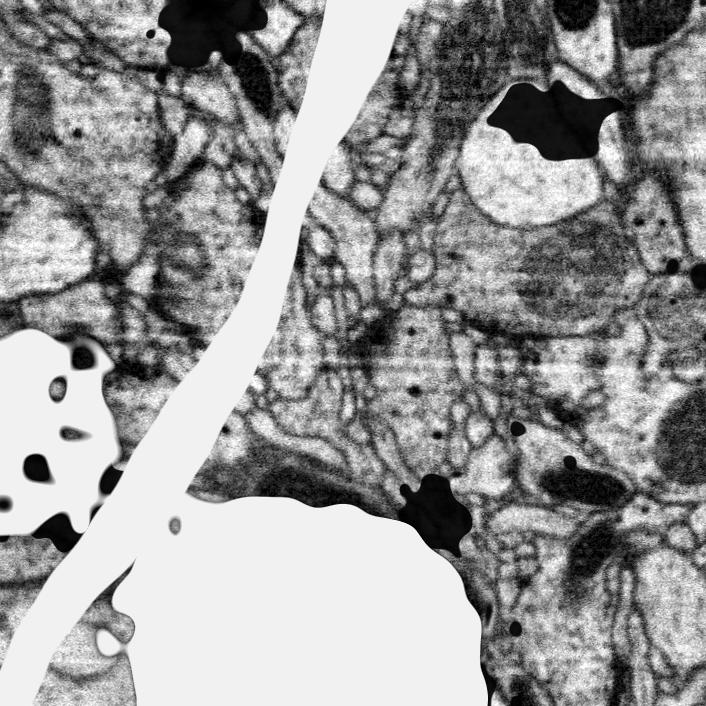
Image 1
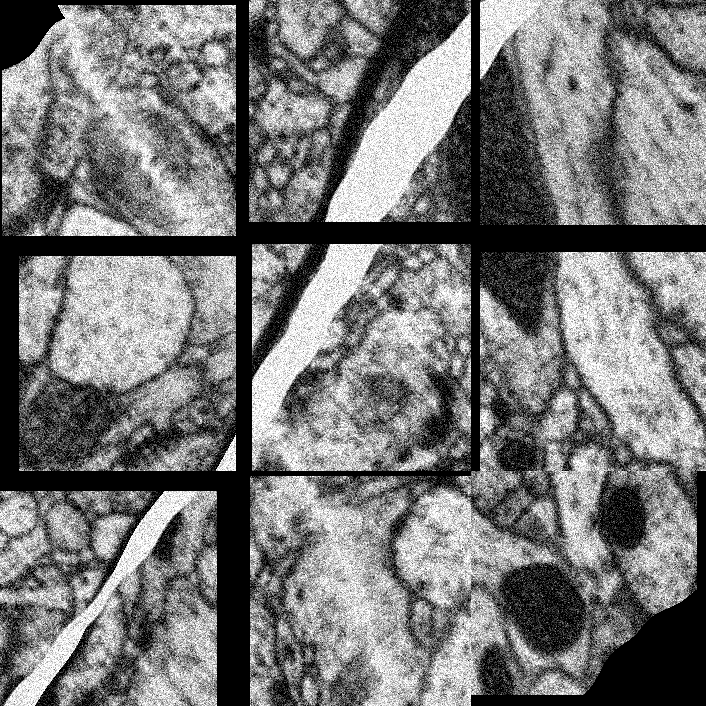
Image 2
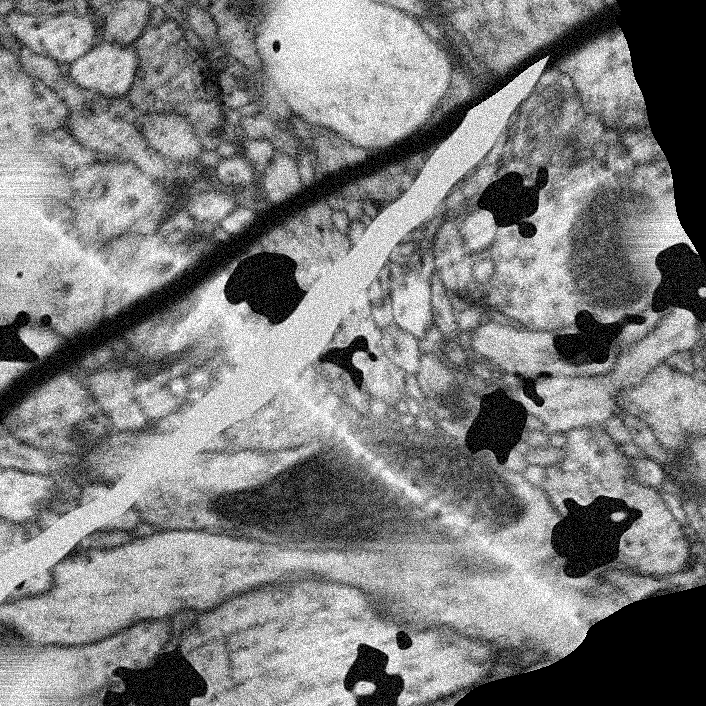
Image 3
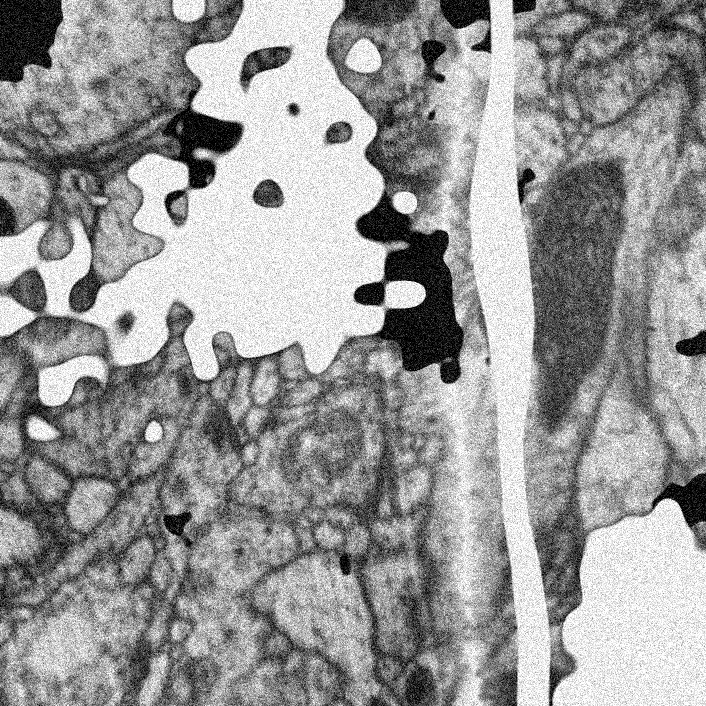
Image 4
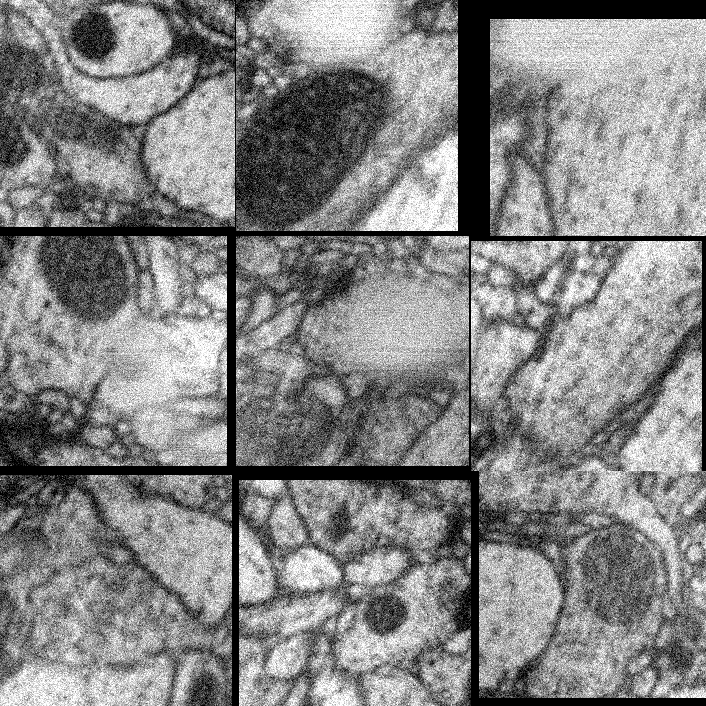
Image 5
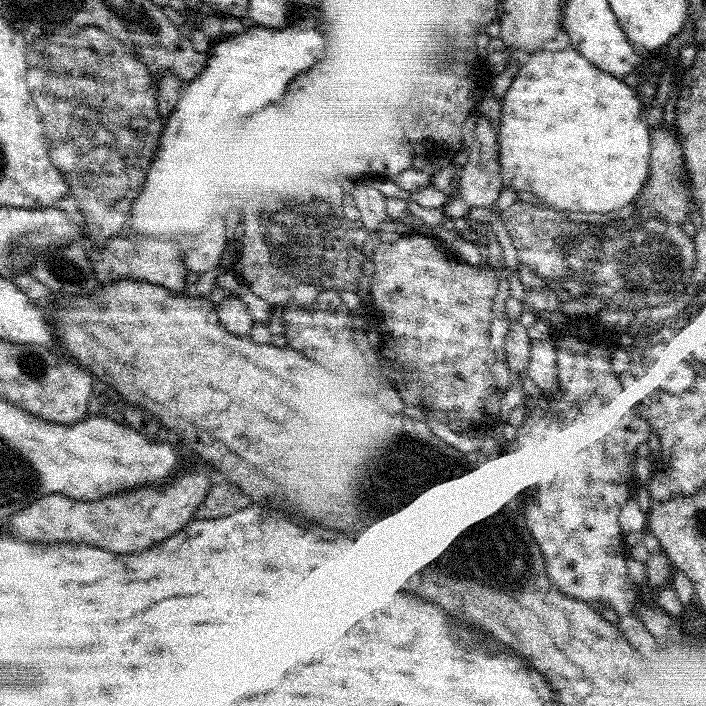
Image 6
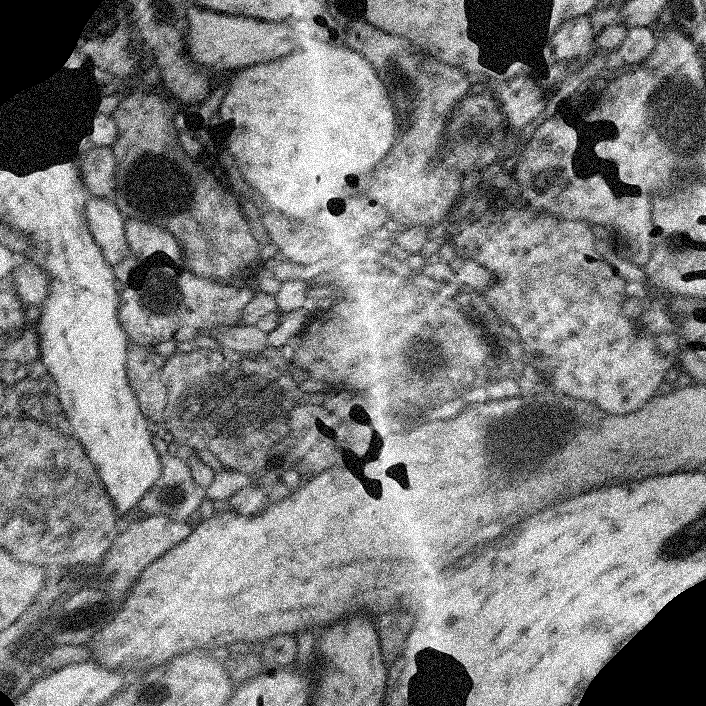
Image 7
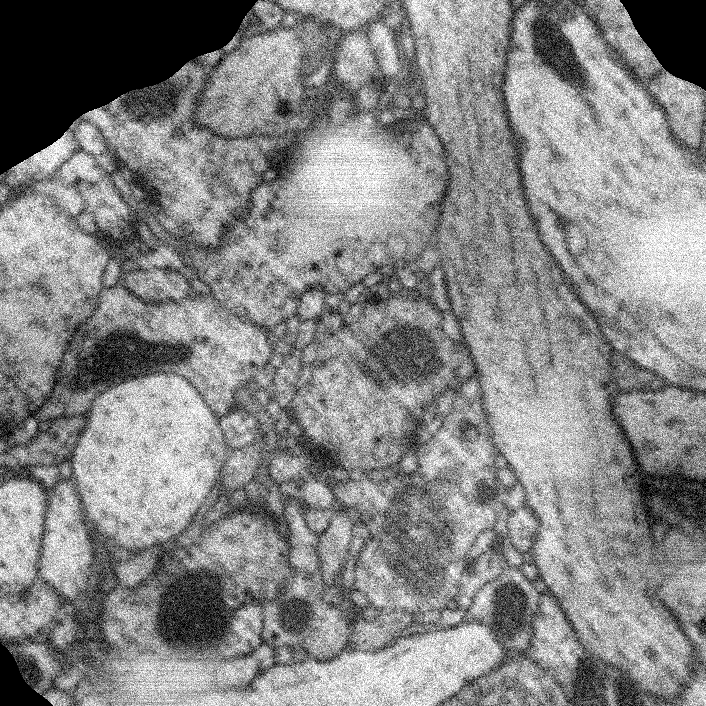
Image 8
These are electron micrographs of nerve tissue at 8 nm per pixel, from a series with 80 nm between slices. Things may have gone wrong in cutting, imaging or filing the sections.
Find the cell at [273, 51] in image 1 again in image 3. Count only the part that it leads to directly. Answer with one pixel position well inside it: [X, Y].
[111, 69]

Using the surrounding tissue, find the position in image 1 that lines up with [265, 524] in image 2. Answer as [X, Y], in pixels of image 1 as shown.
[212, 118]

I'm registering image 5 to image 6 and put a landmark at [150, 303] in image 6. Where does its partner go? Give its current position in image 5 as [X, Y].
[524, 376]

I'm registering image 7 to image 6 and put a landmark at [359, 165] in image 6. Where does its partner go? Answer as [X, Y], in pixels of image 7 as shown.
[215, 328]

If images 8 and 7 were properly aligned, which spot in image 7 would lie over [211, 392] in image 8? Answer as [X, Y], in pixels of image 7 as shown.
[368, 182]

